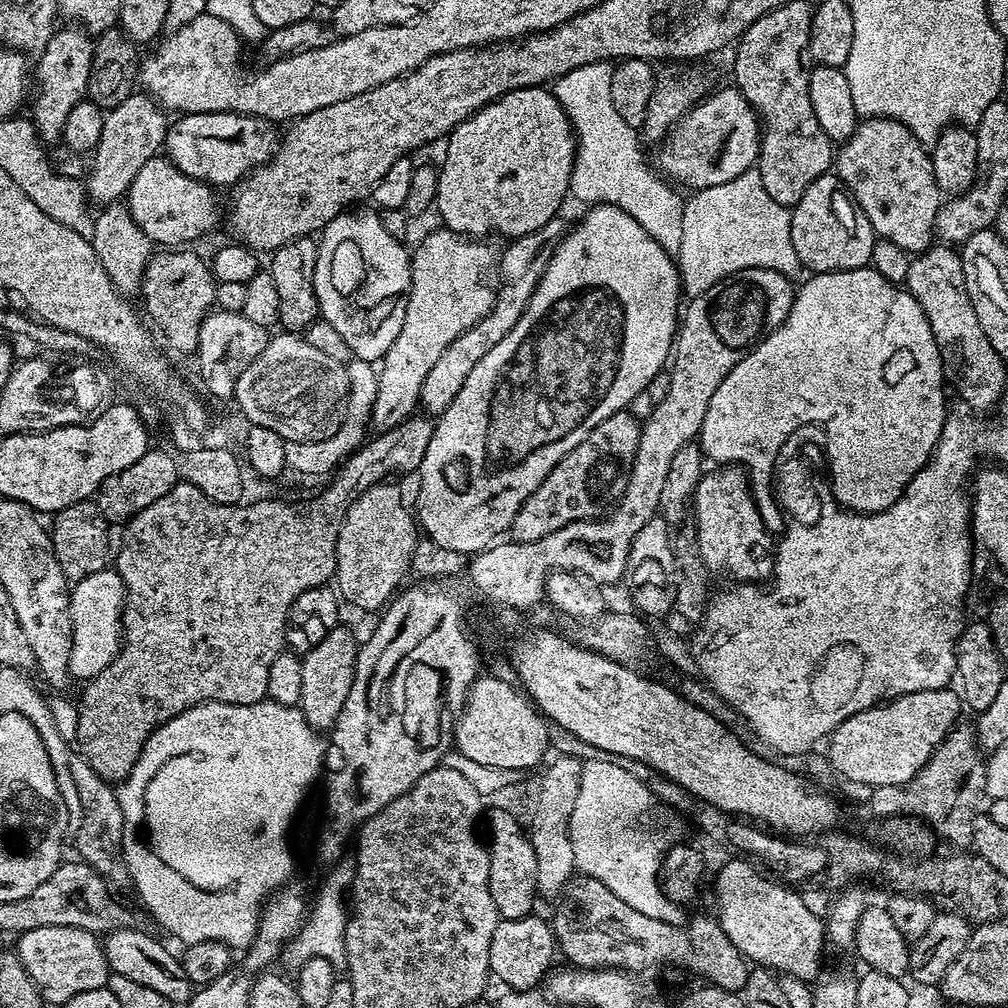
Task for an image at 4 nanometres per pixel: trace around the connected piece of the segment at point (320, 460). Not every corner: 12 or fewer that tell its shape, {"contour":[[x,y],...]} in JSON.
{"contour":[[371,360],[347,361],[350,407],[330,438],[285,443],[300,476],[335,473],[361,444],[376,401]]}

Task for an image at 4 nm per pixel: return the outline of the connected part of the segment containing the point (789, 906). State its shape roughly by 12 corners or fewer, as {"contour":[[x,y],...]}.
{"contour":[[747,859],[716,876],[718,919],[753,965],[821,975],[825,921]]}

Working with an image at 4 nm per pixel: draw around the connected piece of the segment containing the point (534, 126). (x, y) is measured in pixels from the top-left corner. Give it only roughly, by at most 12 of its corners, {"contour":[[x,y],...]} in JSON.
{"contour":[[523,88],[452,129],[434,205],[461,238],[557,219],[564,107]]}

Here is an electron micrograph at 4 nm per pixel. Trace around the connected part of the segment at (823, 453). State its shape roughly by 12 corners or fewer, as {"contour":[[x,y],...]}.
{"contour":[[826,430],[792,432],[770,487],[782,532],[845,512]]}

